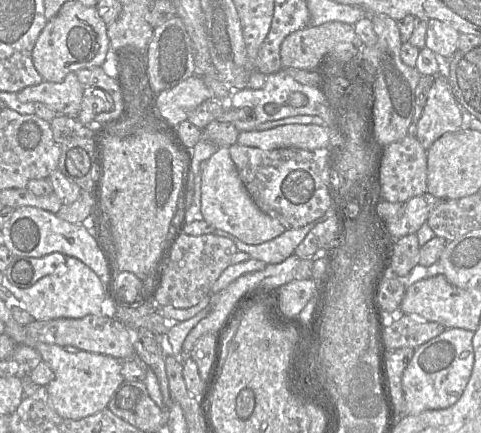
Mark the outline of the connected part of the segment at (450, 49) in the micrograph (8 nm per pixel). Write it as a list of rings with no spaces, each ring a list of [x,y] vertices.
[[[437,19],[427,22],[425,47],[450,60],[458,51],[460,32]]]

